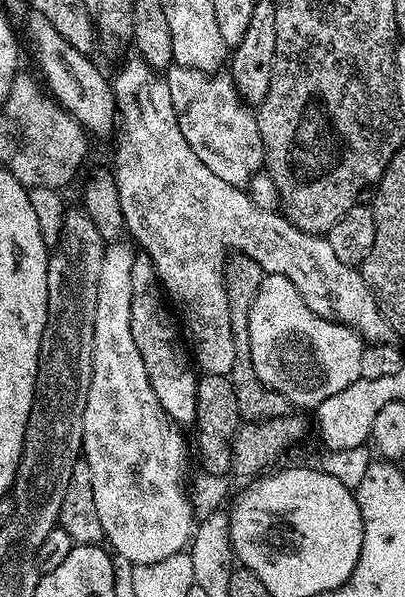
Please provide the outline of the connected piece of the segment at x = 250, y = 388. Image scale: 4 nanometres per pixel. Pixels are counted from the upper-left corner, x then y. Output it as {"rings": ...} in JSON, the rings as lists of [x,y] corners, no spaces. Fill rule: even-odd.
{"rings":[[[234,253],[229,256],[224,267],[226,276],[226,296],[228,297],[228,321],[232,325],[232,341],[236,345],[236,362],[228,376],[232,389],[236,389],[236,405],[238,406],[239,420],[247,423],[259,423],[268,421],[272,417],[284,417],[291,414],[292,405],[288,397],[284,397],[275,391],[269,391],[256,377],[256,369],[252,369],[252,357],[248,345],[248,313],[252,309],[254,294],[262,284],[263,270],[252,257],[241,253]]]}

